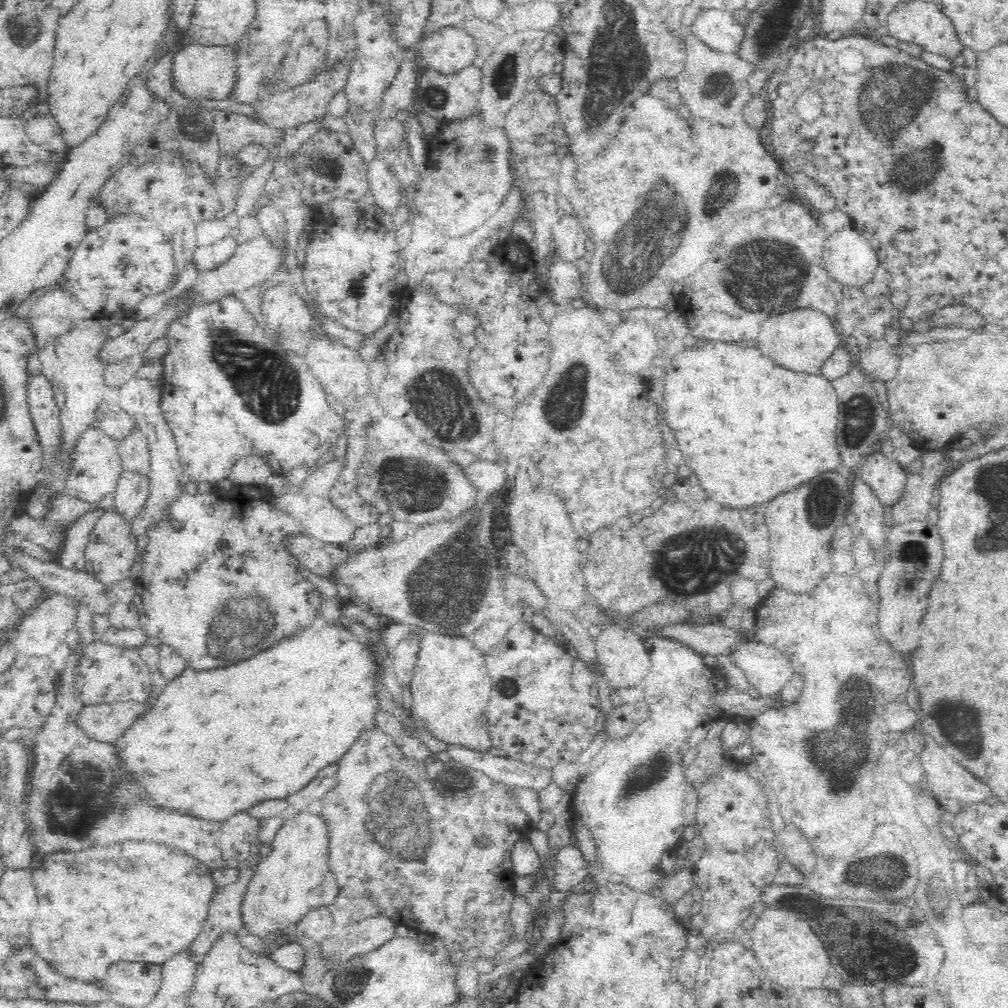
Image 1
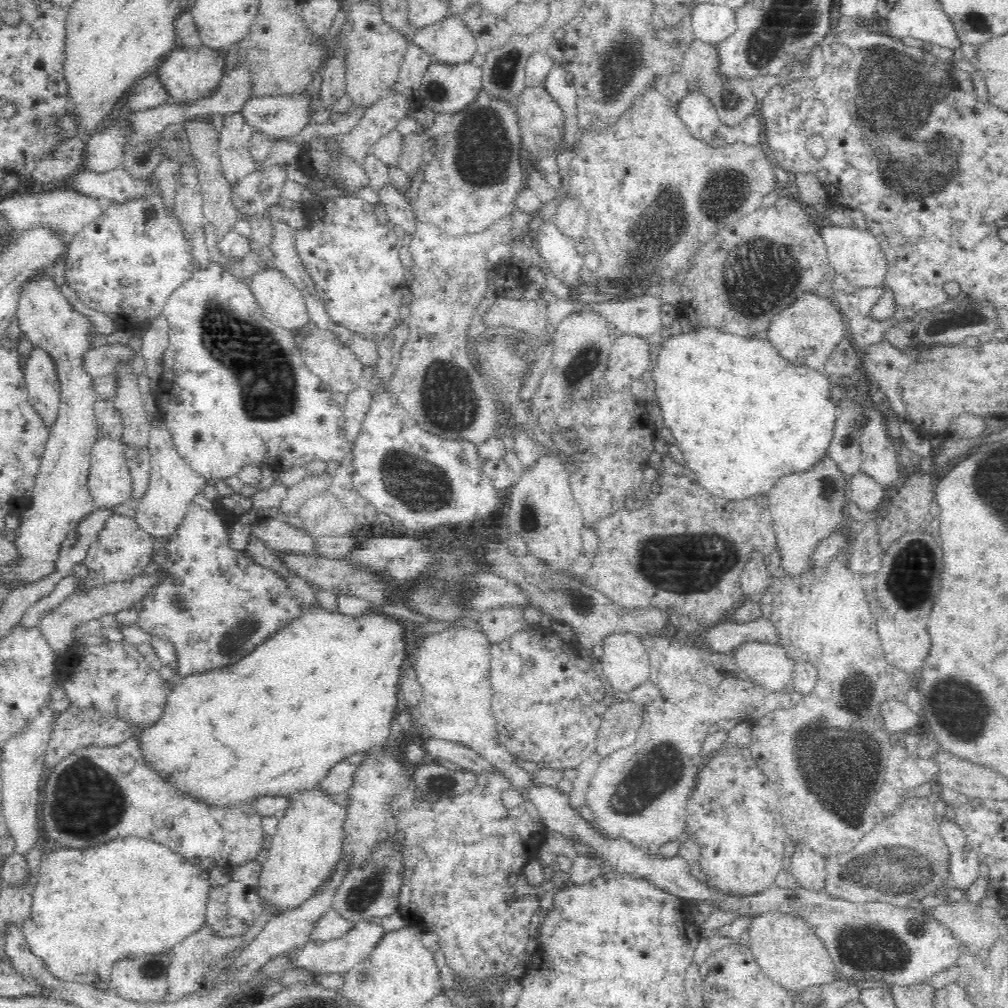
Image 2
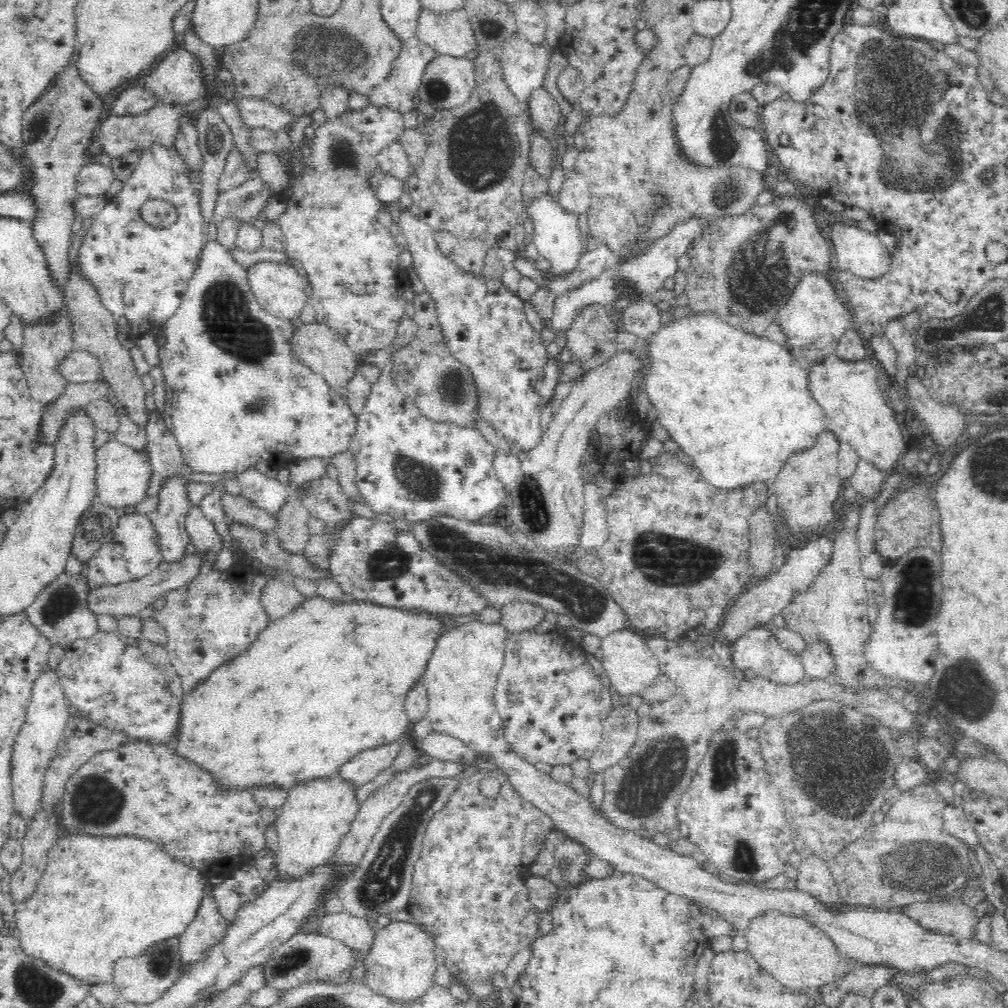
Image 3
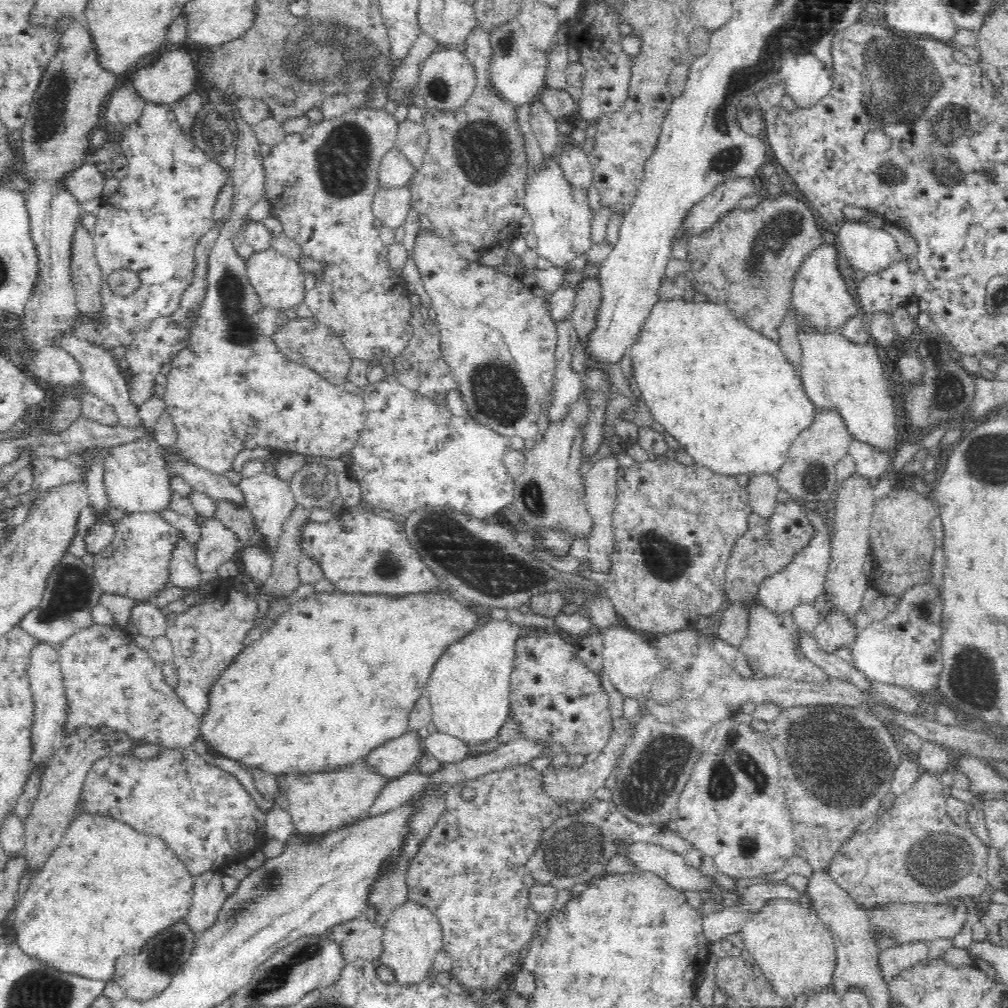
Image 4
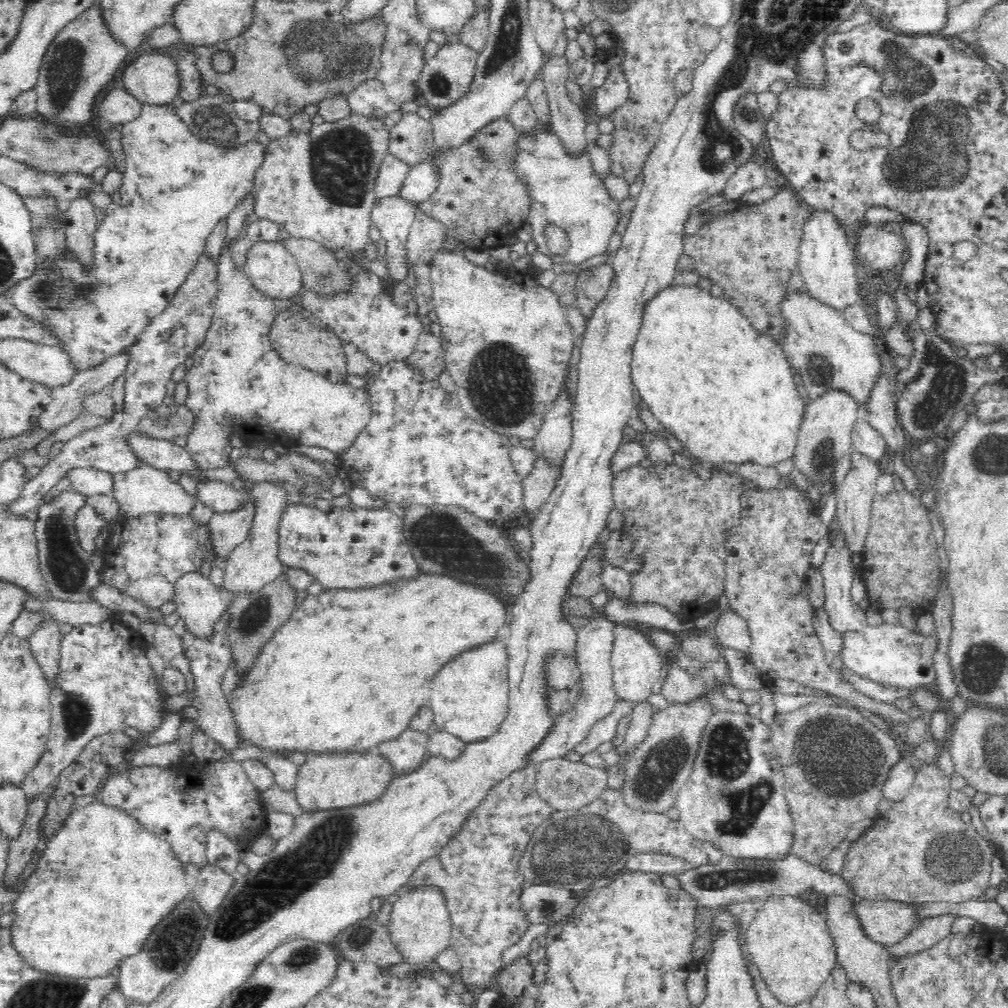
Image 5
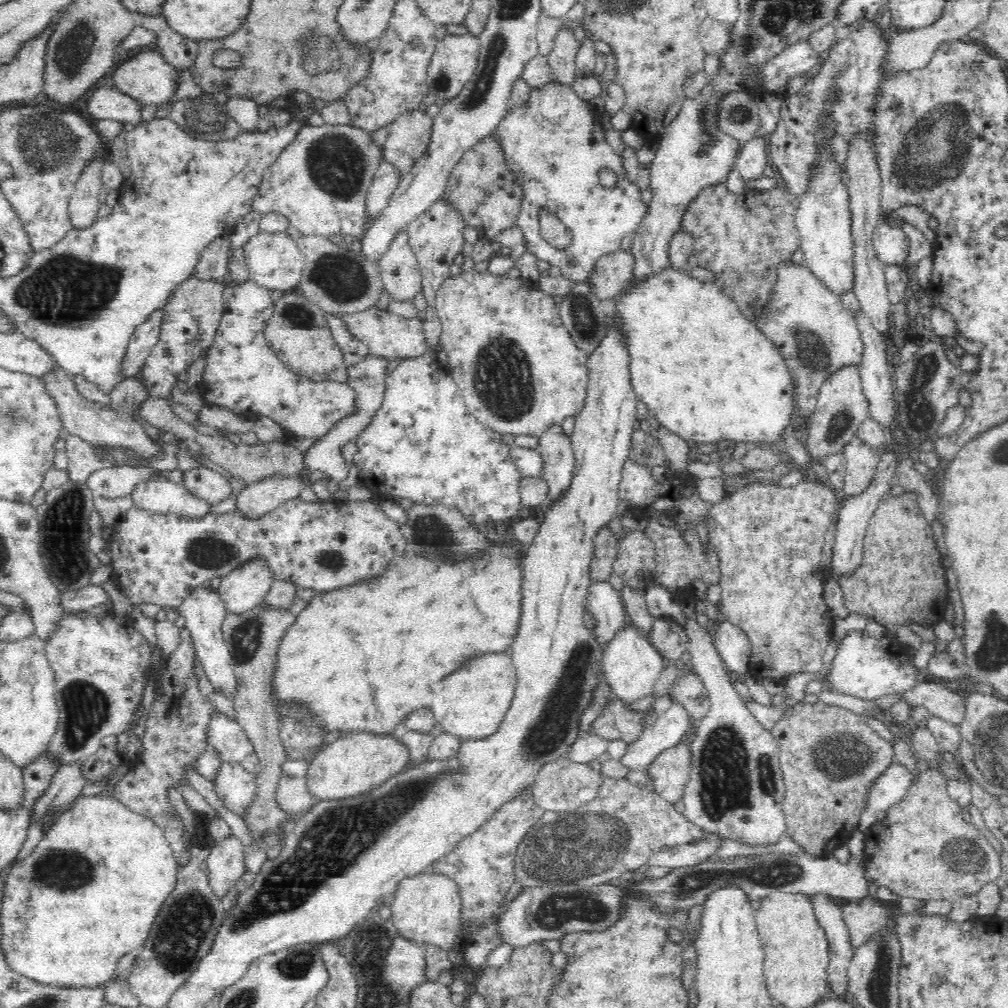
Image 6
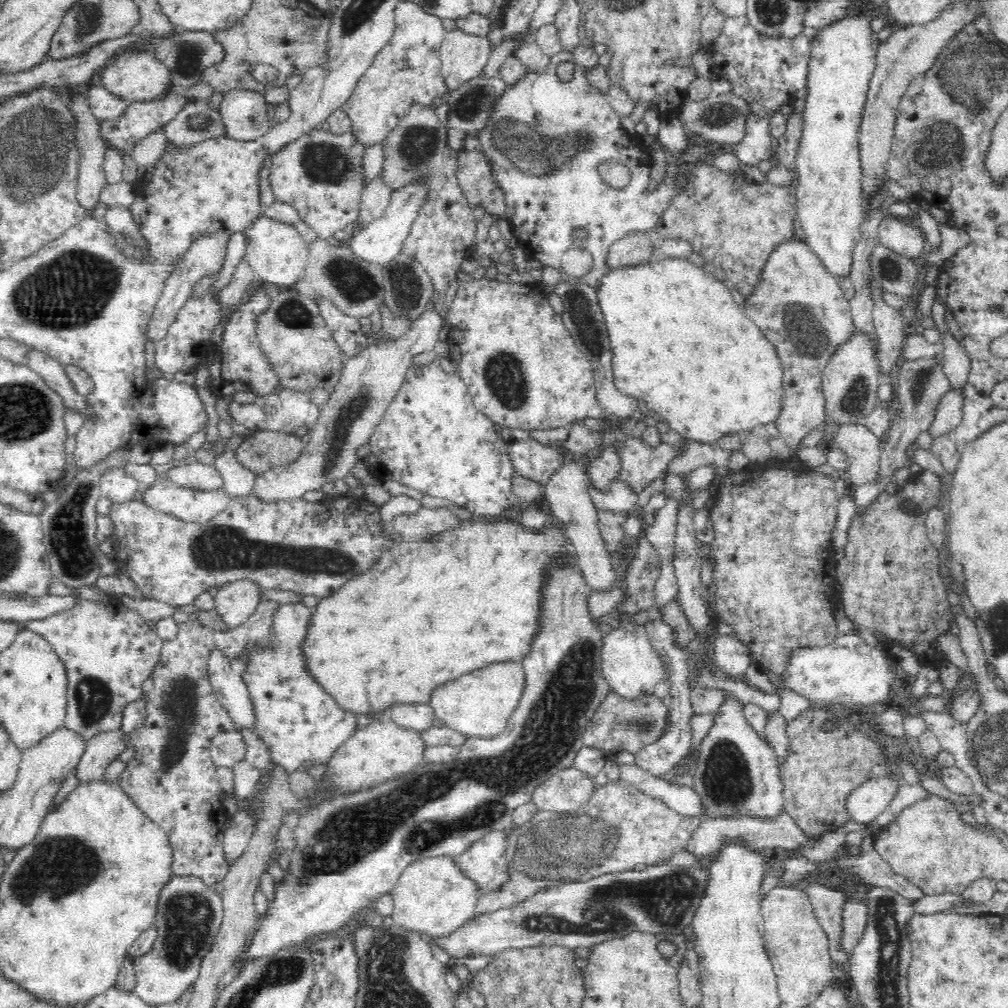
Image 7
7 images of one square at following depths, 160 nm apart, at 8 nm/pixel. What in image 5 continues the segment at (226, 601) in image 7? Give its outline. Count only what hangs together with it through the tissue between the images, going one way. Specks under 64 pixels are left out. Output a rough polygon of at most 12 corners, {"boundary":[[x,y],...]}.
{"boundary":[[241,478],[253,510],[222,589],[247,595],[282,574],[278,528],[290,494]]}

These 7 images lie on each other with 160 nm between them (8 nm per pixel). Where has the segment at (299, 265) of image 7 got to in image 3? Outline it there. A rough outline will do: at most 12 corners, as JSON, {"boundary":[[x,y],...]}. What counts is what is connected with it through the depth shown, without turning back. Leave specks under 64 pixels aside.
{"boundary":[[262,261],[247,270],[266,314],[298,324],[308,280],[298,267]]}

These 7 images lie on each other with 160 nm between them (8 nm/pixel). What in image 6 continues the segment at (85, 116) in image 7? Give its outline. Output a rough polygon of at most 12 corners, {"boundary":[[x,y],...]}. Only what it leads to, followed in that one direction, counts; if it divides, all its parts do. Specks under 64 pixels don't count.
{"boundary":[[104,160],[84,168],[67,208],[76,230],[98,218]]}

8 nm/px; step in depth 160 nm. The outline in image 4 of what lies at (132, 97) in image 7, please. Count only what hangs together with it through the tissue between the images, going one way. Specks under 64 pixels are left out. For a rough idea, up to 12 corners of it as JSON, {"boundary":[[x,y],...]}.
{"boundary":[[182,46],[138,69],[145,101],[171,106],[196,91],[198,68]]}

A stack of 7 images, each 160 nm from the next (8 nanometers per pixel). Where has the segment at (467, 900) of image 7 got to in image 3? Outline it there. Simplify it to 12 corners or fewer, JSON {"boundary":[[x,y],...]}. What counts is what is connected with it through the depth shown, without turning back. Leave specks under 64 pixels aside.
{"boundary":[[414,924],[379,928],[361,982],[409,1004],[435,984],[434,942]]}

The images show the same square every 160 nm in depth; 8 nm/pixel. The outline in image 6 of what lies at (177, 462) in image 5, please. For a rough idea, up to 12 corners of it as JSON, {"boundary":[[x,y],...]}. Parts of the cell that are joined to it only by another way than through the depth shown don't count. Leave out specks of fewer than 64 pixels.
{"boundary":[[63,370],[46,376],[63,434],[92,446],[165,453],[132,415],[82,397]]}

